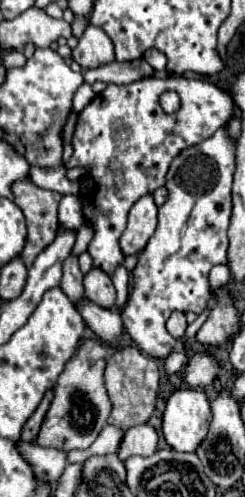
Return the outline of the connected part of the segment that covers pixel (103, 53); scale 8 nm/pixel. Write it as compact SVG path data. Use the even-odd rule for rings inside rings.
M87 25L83 37L79 39L77 47L73 49L73 59L83 69L95 69L95 67L107 65L115 61L113 43L107 37L107 33L103 33L103 29L95 25Z

